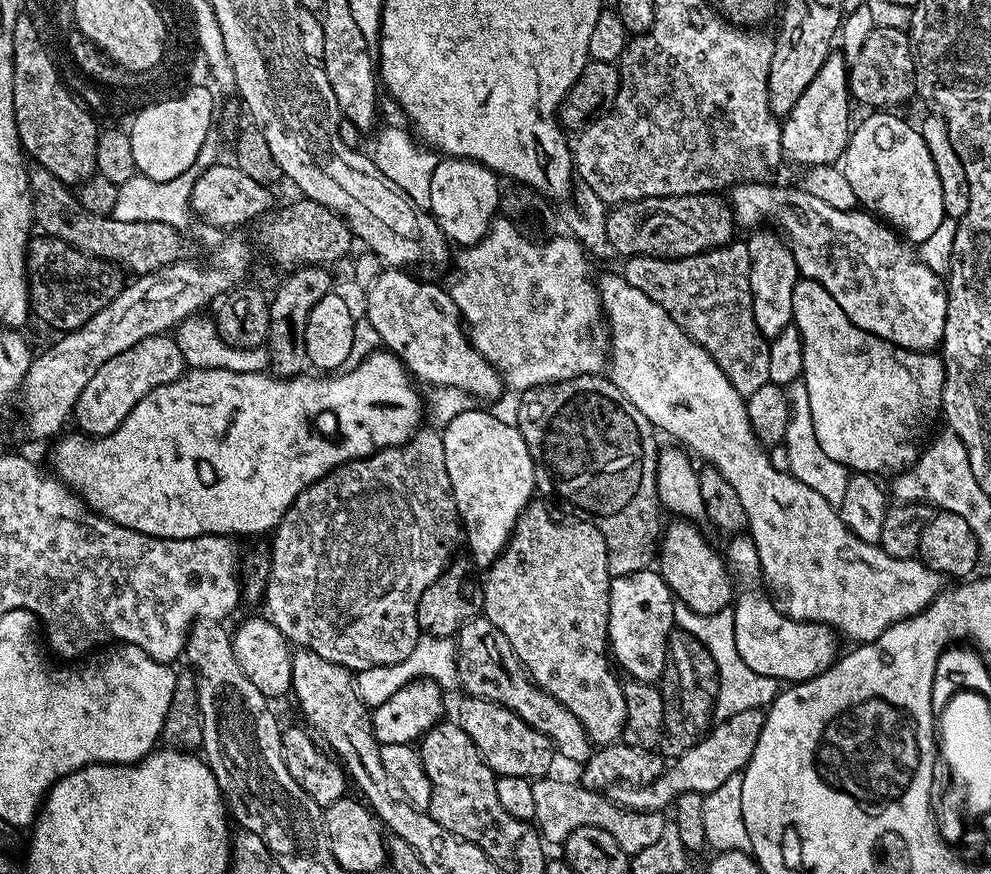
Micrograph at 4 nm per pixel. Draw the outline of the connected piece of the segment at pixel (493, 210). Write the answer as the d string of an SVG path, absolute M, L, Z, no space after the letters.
M449 156L441 159L430 178L430 198L427 207L433 218L438 222L444 235L448 237L453 245L471 246L477 244L492 227L492 221L497 219L500 207L500 193L502 184L497 173L493 172L487 164L479 164L477 160L463 160L457 156Z

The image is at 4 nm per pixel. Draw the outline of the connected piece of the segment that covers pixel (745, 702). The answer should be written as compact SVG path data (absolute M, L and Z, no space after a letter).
M677 603L674 618L676 619L675 627L679 631L688 632L694 638L698 638L698 642L702 642L707 659L712 659L712 664L716 667L716 676L720 679L716 696L714 688L717 721L730 718L730 714L738 714L742 710L771 705L778 695L778 681L774 678L766 678L766 674L754 674L754 670L750 670L750 666L742 662L742 658L738 655L738 646L734 646L734 614L731 607L707 616L695 613L686 605Z

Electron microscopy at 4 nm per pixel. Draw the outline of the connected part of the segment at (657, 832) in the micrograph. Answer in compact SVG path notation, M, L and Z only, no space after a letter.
M536 778L531 781L536 807L534 824L549 845L563 845L564 839L582 826L598 826L611 834L629 857L633 857L646 850L646 846L654 846L654 842L658 842L658 837L662 835L666 823L664 812L635 812L620 807L607 795L585 788L579 782L571 784L568 780L552 779Z

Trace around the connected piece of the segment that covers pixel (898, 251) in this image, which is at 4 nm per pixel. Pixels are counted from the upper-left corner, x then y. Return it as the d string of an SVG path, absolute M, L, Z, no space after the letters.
M757 182L737 184L731 189L730 207L735 223L741 229L755 229L763 225L760 224L763 220L777 224L772 226L779 229L792 249L797 273L803 279L826 286L834 302L846 310L846 318L854 322L854 326L915 352L931 352L941 347L946 326L946 302L950 296L941 277L920 260L911 243L901 239L887 223L881 222L870 211L837 210L814 198L814 194L806 194L803 187L775 188L774 185L772 182Z

